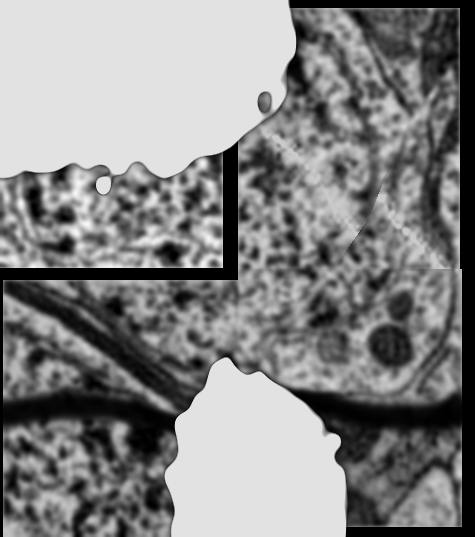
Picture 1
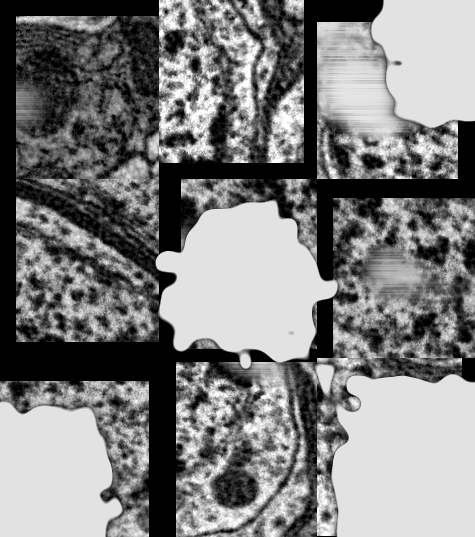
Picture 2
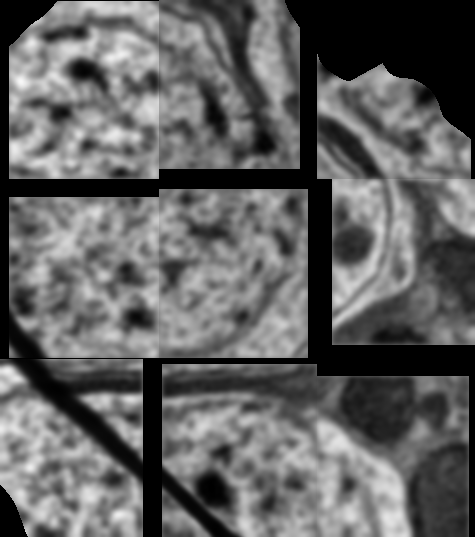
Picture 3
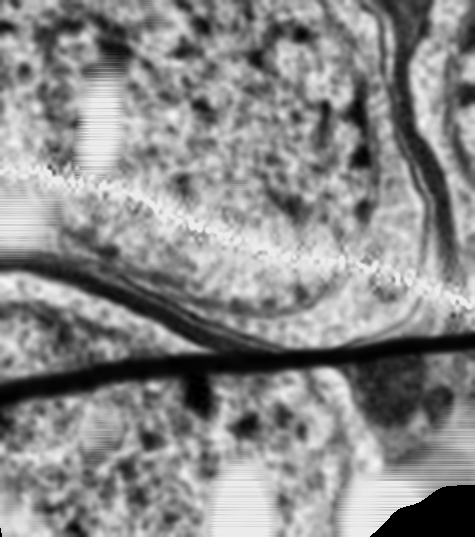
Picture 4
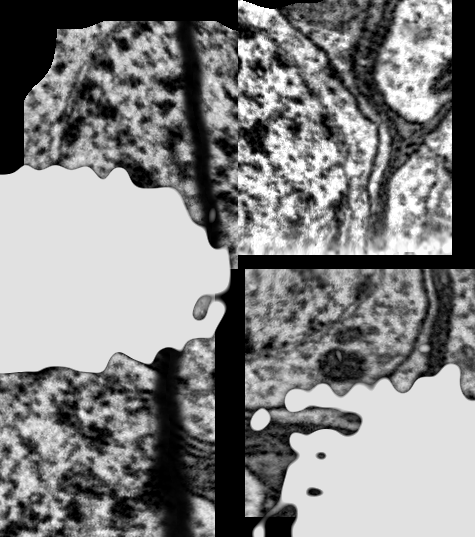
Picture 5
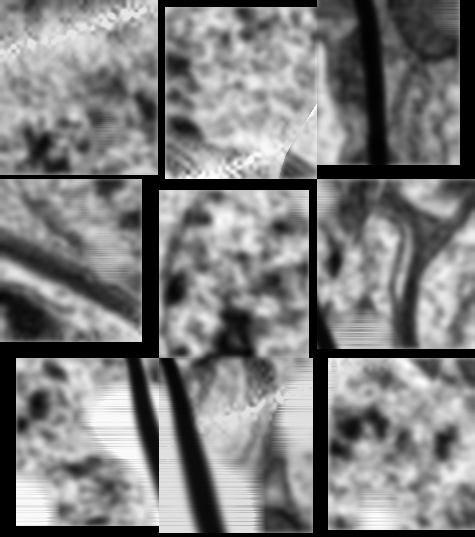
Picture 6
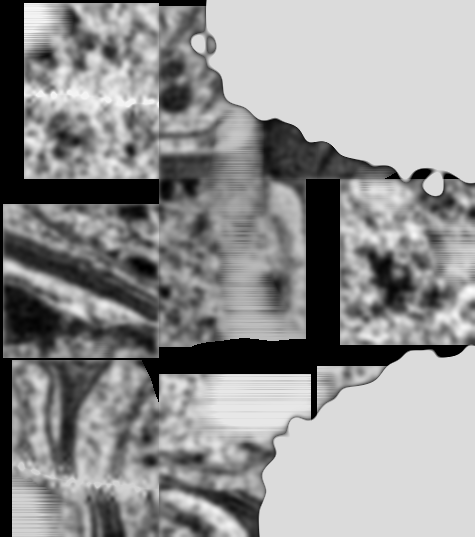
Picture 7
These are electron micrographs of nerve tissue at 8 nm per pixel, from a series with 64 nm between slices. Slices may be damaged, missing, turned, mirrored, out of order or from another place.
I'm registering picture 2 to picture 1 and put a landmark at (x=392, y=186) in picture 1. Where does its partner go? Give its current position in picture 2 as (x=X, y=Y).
(x=222, y=139)

